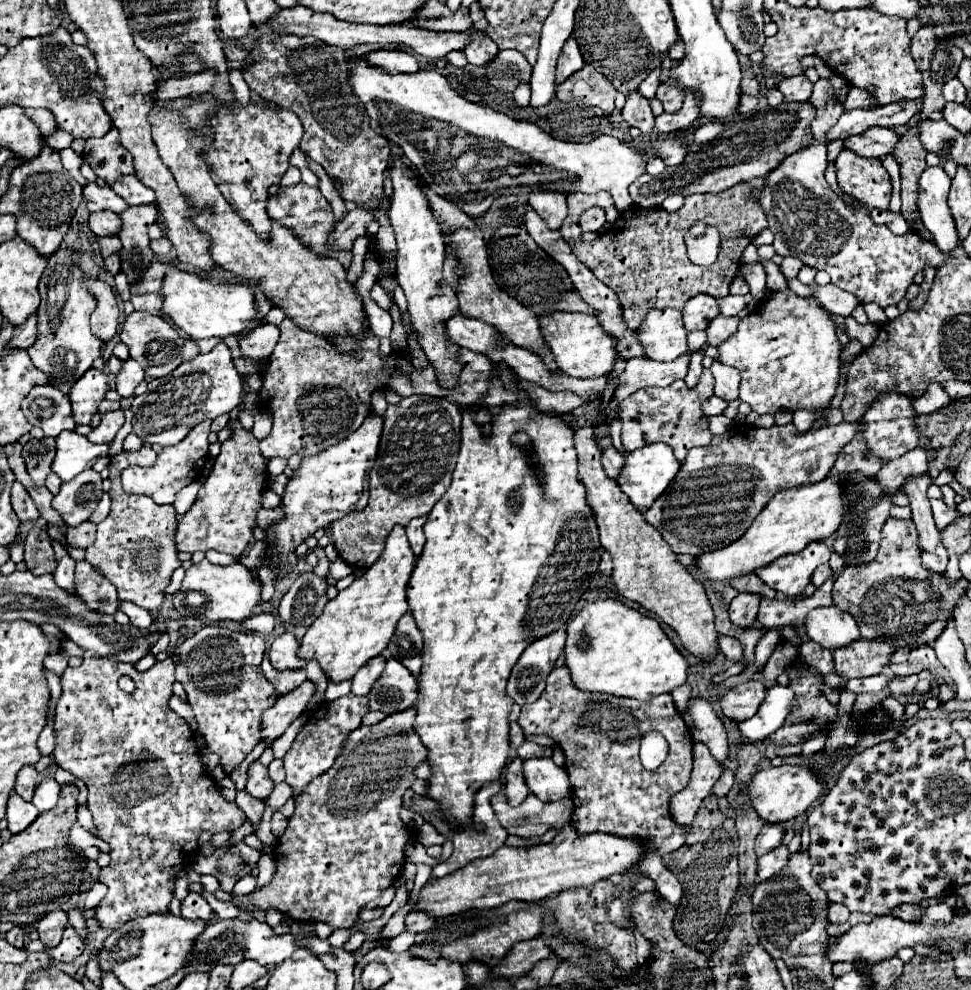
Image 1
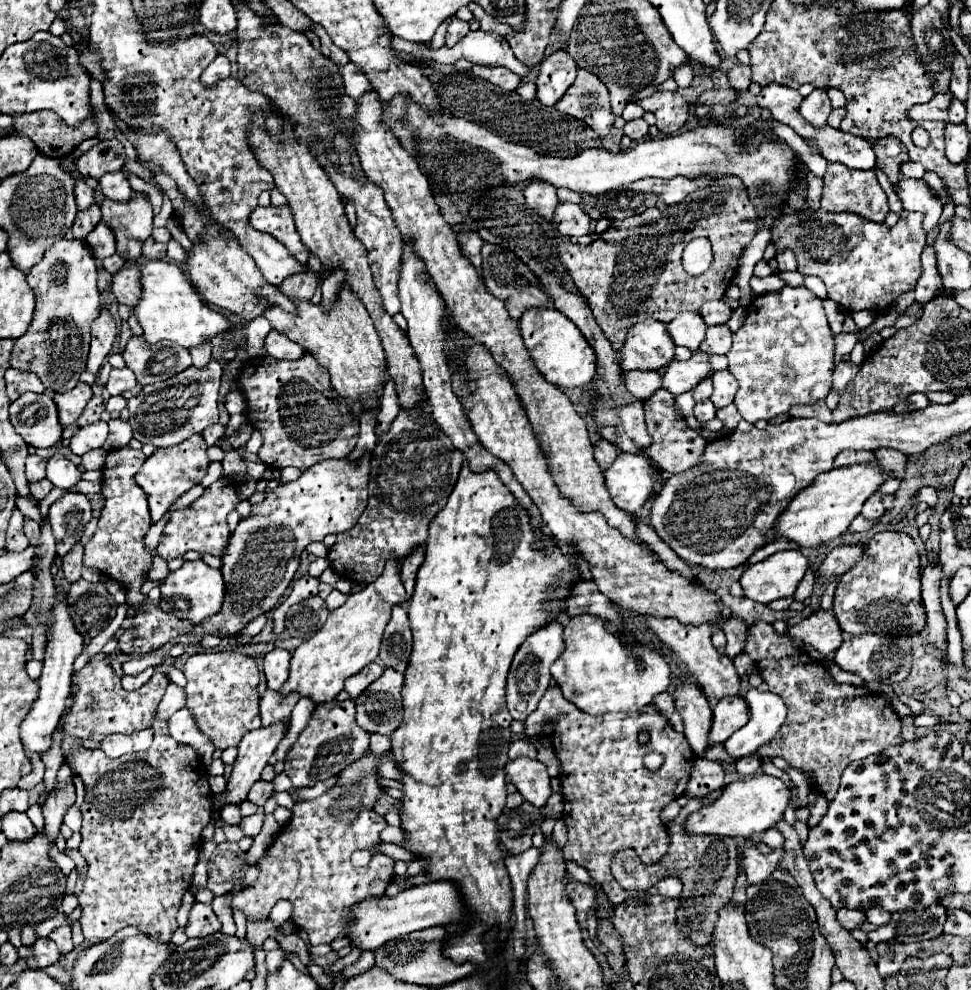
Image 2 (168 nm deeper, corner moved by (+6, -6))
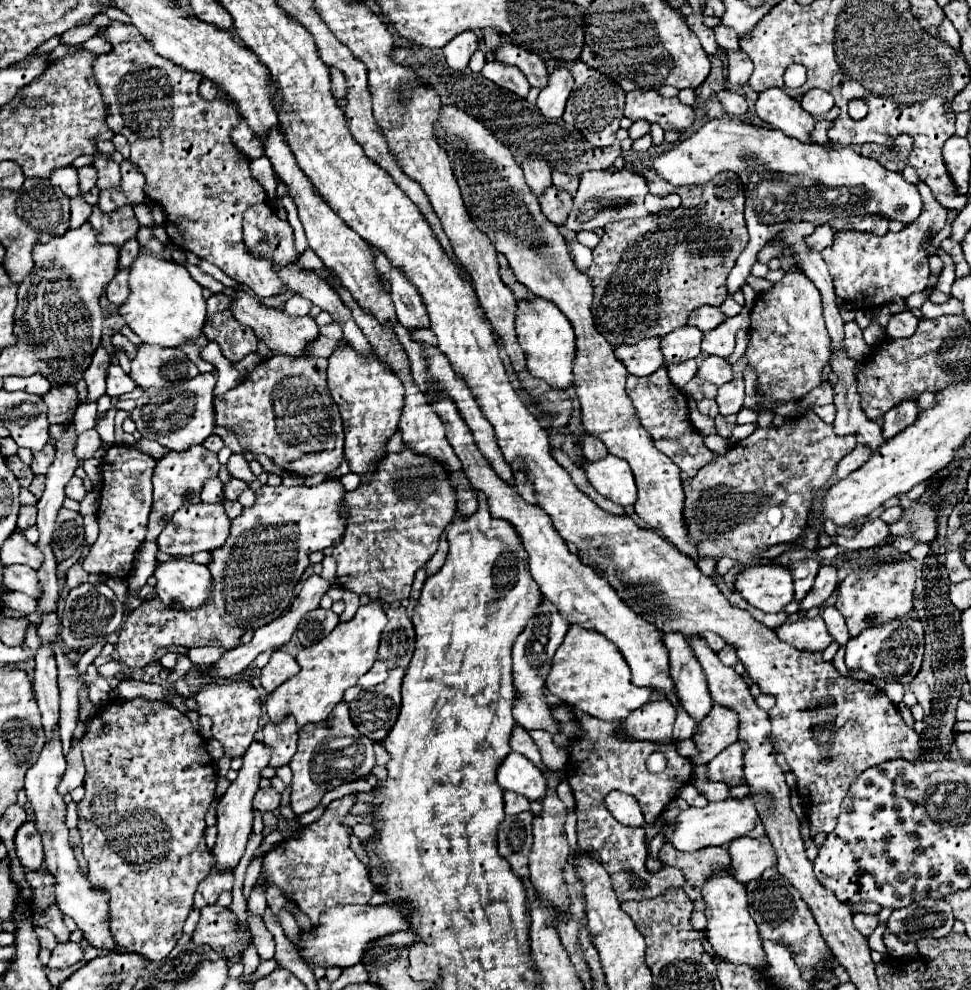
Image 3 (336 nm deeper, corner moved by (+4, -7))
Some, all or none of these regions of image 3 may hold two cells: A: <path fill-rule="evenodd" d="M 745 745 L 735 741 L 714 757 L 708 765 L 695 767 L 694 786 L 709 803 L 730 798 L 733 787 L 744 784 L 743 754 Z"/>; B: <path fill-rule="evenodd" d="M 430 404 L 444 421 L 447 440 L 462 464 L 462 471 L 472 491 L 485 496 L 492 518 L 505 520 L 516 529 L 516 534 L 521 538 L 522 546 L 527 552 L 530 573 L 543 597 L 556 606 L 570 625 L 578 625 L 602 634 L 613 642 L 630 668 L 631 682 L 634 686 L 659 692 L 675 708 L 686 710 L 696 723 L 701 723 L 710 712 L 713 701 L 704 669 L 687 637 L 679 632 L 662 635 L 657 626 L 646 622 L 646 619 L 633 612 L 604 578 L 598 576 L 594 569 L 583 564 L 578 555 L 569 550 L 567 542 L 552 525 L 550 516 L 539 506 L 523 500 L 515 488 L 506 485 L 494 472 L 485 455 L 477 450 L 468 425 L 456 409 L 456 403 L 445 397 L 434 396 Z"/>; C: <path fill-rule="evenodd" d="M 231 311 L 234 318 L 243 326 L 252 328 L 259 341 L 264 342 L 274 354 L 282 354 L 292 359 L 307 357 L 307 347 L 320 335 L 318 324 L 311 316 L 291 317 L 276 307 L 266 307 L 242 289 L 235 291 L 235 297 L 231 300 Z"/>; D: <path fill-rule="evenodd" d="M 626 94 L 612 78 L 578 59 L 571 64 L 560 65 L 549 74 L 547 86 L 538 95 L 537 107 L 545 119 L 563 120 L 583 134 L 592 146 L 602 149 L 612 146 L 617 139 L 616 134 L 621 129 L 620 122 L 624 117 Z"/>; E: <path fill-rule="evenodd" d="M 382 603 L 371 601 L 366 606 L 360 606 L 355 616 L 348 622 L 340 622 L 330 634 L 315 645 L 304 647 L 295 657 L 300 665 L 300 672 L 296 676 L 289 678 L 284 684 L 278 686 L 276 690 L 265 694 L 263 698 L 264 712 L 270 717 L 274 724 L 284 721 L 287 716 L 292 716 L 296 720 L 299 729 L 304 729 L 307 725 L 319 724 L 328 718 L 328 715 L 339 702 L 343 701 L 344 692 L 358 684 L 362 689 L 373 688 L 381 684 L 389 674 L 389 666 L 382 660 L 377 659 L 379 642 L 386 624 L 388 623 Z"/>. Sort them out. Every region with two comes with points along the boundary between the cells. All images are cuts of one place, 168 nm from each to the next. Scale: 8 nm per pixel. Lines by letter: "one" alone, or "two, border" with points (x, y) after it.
A: two, border (706, 765), (706, 775), (712, 781), (722, 781), (730, 789)
B: two, border (662, 635), (662, 643), (668, 652), (669, 674), (680, 707)
C: one
D: two, border (568, 64), (567, 66), (574, 82), (561, 118)
E: two, border (377, 659), (367, 671), (357, 683)

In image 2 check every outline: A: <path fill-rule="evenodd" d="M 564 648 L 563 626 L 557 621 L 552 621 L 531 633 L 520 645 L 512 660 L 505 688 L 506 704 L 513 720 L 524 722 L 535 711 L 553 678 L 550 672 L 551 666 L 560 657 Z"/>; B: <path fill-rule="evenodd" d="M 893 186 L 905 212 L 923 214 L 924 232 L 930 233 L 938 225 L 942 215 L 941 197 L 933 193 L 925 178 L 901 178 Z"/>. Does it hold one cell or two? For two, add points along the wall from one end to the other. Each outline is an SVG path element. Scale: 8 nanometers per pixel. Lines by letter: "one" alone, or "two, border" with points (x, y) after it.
A: one
B: one

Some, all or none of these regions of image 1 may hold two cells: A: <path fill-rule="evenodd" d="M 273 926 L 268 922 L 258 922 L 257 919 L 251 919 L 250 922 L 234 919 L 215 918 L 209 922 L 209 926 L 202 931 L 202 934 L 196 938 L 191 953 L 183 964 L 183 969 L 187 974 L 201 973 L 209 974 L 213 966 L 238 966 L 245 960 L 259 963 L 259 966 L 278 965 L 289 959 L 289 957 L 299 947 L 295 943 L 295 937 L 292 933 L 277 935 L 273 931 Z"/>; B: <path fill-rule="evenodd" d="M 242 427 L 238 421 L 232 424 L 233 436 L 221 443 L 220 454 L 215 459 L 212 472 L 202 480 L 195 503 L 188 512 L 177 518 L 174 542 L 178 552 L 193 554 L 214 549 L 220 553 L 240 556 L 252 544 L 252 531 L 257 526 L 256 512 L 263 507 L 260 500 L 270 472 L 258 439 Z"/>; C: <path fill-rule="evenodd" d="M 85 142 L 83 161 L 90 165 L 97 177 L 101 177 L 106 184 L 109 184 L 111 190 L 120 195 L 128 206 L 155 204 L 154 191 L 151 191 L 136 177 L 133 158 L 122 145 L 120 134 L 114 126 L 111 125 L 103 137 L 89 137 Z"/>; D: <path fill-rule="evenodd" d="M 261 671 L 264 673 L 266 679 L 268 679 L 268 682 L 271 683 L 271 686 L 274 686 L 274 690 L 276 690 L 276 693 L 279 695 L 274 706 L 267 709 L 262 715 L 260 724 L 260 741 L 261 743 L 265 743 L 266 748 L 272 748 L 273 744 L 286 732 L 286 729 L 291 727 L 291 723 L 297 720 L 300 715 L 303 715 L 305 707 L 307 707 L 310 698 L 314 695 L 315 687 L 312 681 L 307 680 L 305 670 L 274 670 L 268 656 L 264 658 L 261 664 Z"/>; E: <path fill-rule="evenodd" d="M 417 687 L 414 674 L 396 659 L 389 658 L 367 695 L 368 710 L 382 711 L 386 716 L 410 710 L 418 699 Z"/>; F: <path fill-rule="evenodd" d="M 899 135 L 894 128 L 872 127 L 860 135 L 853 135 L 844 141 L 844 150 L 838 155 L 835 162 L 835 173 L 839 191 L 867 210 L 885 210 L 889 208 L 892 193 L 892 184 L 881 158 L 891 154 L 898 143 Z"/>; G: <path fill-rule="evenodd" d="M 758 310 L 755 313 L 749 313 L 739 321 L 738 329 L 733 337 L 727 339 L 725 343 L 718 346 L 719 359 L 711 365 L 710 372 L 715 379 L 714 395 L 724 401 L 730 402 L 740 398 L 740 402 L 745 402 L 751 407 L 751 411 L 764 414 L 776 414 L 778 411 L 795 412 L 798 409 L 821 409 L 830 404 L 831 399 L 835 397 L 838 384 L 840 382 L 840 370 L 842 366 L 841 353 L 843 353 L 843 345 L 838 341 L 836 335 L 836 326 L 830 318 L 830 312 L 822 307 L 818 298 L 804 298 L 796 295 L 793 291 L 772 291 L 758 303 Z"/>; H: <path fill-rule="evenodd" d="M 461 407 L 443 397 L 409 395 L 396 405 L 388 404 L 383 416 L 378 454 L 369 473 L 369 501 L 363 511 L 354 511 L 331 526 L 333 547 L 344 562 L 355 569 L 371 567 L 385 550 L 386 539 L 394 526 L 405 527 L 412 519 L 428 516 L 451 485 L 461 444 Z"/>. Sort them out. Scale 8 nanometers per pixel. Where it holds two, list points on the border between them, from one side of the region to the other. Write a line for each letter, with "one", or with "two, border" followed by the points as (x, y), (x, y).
A: one
B: one
C: two, border (134, 174), (123, 174), (109, 184)
D: two, border (307, 680), (288, 693), (279, 696)
E: one
F: two, border (845, 148), (862, 157), (880, 158)
G: two, border (717, 360), (733, 366), (738, 371), (740, 376), (739, 397)
H: one

